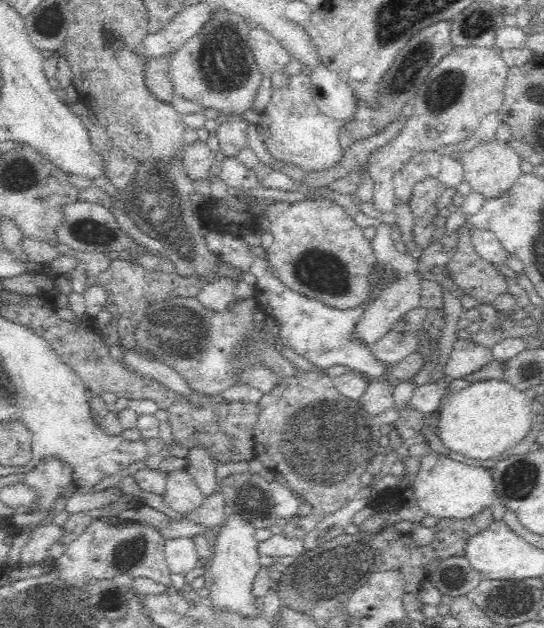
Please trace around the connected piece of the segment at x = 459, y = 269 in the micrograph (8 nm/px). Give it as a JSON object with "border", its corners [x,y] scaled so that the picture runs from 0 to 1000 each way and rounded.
{"border":[[[864,369],[844,373],[838,403],[818,430],[846,462],[882,484],[904,484],[915,471],[936,467],[936,444],[869,396]]]}

